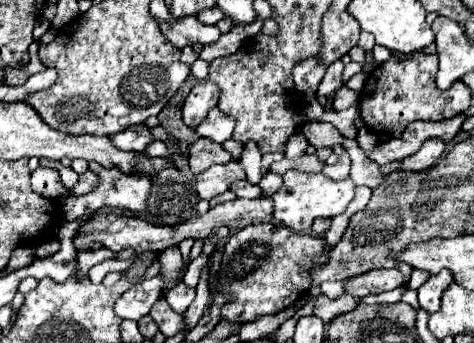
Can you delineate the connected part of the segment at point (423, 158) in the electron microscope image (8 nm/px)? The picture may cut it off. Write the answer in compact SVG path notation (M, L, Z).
M435 138L425 140L423 146L419 148L419 152L401 160L401 164L403 164L401 170L405 170L405 172L425 172L425 170L429 170L441 158L441 154L445 152L445 146L447 144L443 140L435 140Z

